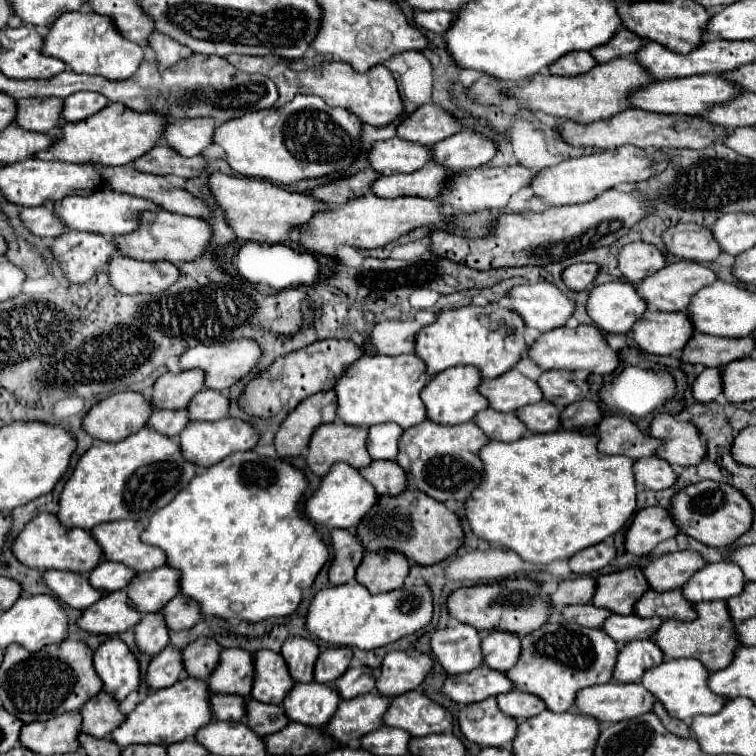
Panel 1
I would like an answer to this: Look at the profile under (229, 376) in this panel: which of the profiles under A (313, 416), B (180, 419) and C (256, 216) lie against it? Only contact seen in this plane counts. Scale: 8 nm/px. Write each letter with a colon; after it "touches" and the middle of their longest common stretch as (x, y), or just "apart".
A: apart
B: apart
C: apart

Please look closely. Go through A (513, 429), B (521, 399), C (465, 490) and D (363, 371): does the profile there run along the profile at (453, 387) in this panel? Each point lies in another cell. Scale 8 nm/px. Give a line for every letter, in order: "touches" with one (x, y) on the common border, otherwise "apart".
A: touches (478, 412)
B: touches (482, 395)
C: touches (447, 425)
D: touches (422, 400)

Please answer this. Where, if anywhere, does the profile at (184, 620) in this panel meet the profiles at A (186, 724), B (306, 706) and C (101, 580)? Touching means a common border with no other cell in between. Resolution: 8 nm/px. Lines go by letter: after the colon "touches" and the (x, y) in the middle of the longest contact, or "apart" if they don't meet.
A: apart
B: apart
C: apart

